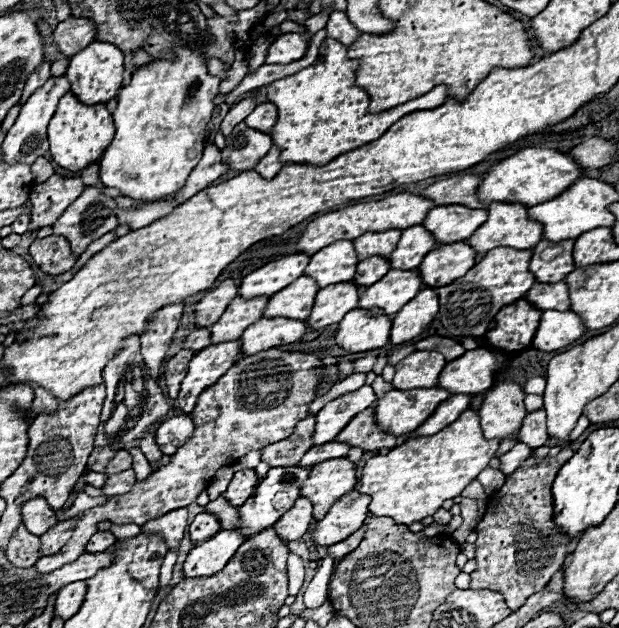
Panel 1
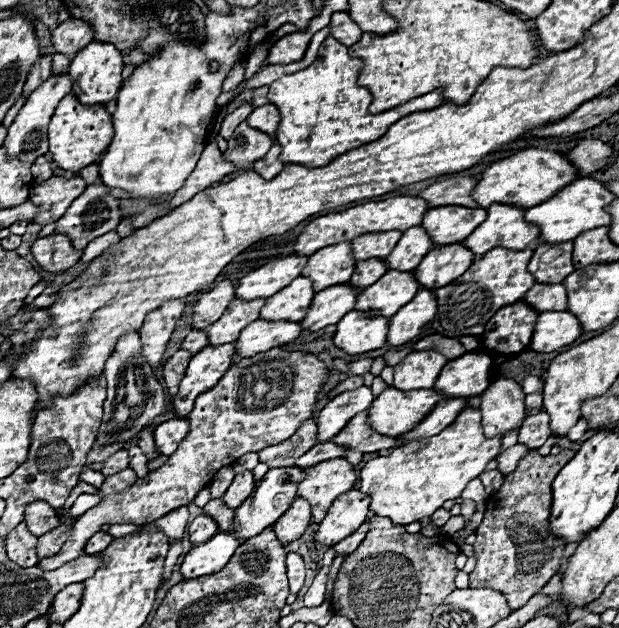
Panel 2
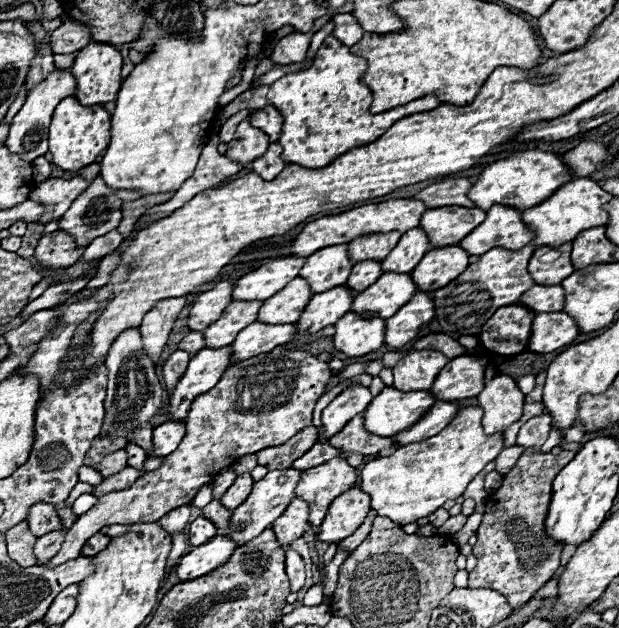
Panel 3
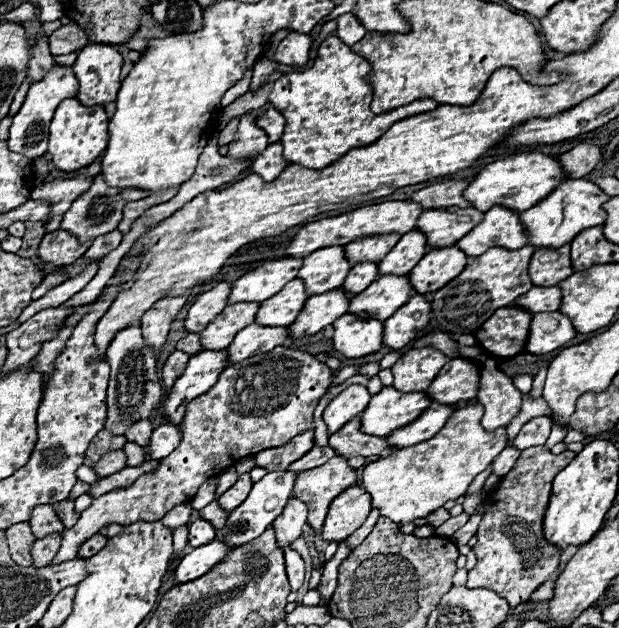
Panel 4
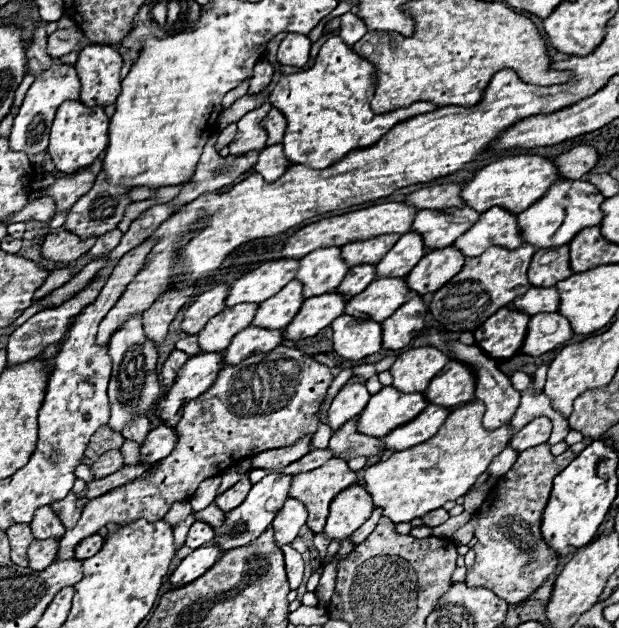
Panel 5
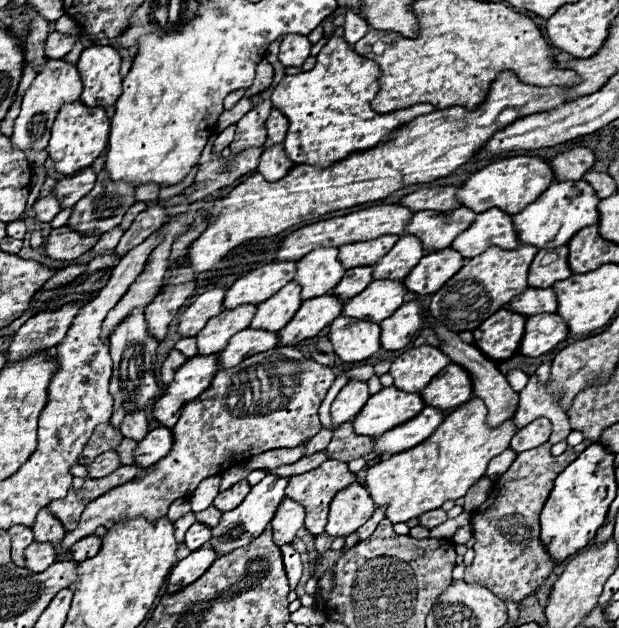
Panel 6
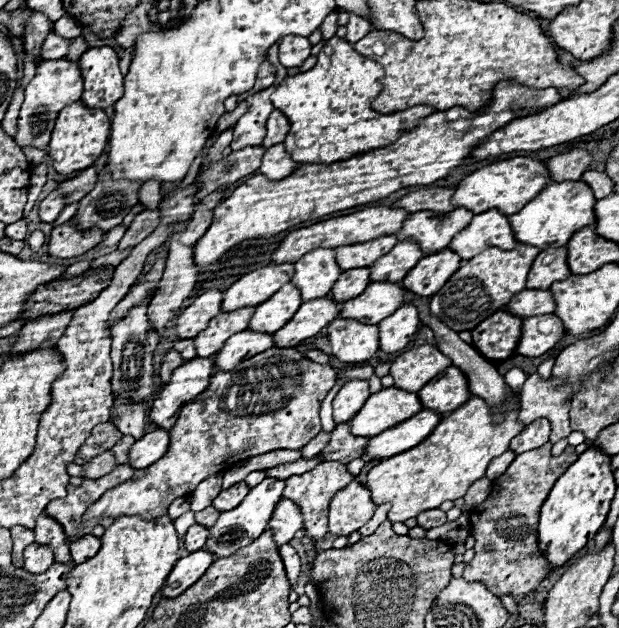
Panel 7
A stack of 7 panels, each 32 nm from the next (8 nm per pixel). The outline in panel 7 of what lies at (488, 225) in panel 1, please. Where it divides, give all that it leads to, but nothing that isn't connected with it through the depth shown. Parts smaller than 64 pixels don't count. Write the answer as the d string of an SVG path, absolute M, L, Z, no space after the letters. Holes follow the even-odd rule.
M492 208L488 212L476 214L476 218L470 222L470 226L466 226L460 234L456 234L456 238L452 240L452 244L448 248L458 252L462 260L468 260L468 258L484 252L486 248L496 246L502 250L512 250L512 246L516 246L516 244L518 244L518 240L514 238L508 216L504 216Z

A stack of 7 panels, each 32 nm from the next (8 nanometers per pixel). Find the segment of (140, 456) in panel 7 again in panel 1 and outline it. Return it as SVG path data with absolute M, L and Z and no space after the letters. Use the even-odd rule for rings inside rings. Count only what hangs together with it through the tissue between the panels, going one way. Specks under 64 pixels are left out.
M180 414L166 420L158 432L156 442L164 454L174 454L184 442L188 442L194 434L194 420L190 414Z

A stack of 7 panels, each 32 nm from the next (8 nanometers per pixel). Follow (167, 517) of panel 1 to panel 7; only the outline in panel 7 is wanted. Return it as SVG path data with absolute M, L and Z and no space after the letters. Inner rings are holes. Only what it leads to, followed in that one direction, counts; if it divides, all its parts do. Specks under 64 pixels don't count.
M180 497L174 500L172 504L168 507L168 516L172 518L172 520L176 520L178 516L182 516L184 512L188 512L190 510L190 500L188 497Z

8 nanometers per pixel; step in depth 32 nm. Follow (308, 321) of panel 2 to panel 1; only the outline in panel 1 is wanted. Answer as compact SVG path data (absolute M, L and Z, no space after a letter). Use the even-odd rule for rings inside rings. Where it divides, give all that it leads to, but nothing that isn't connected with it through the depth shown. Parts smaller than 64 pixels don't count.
M340 282L336 286L326 286L316 294L312 314L306 318L312 330L324 328L328 324L340 322L350 310L358 306L360 286L354 282Z

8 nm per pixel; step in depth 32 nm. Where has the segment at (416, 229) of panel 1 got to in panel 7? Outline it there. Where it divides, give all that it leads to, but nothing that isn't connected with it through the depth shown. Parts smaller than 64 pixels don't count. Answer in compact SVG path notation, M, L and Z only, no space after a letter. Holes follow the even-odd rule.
M406 238L398 242L384 258L376 260L370 266L370 280L372 282L402 282L402 278L416 266L416 262L422 258L420 246Z

